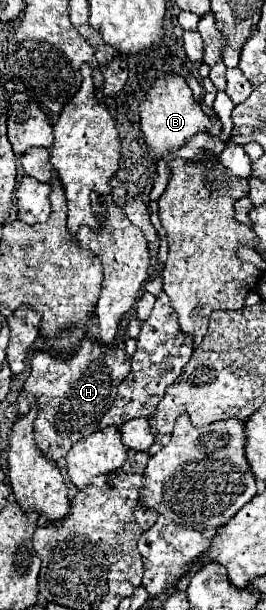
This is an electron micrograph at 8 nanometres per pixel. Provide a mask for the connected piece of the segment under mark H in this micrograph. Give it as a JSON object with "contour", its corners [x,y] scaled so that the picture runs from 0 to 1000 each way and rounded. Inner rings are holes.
{"contour":[[[312,559],[305,572],[259,589],[229,589],[184,579],[132,579],[117,589],[117,611],[86,628],[64,664],[71,677],[94,680],[117,674],[124,661],[139,661],[139,687],[132,687],[132,730],[162,743],[169,752],[222,756],[259,736],[305,720],[335,716],[365,707],[372,687],[410,674],[440,631],[485,611],[485,592],[470,589],[462,559],[432,562],[417,575],[387,575],[357,559]]]}

